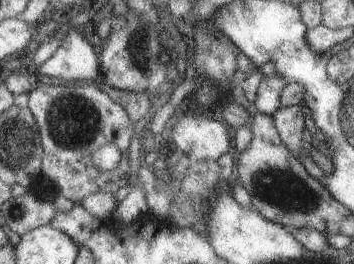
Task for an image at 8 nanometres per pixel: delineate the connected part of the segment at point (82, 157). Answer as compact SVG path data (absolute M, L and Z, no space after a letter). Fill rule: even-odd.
M37 83L29 94L28 106L40 127L44 143L42 173L46 179L55 183L59 191L79 205L88 195L97 191L119 191L121 185L132 178L129 147L135 135L135 121L123 105L107 95L96 83L77 85L45 85ZM114 143L122 153L121 163L108 173L99 171L93 165L93 153L100 147Z

